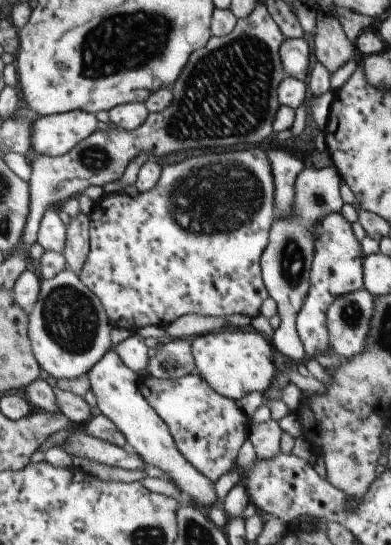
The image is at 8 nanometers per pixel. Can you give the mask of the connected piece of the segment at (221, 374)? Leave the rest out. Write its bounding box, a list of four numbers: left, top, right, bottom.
[191,328,279,400]

